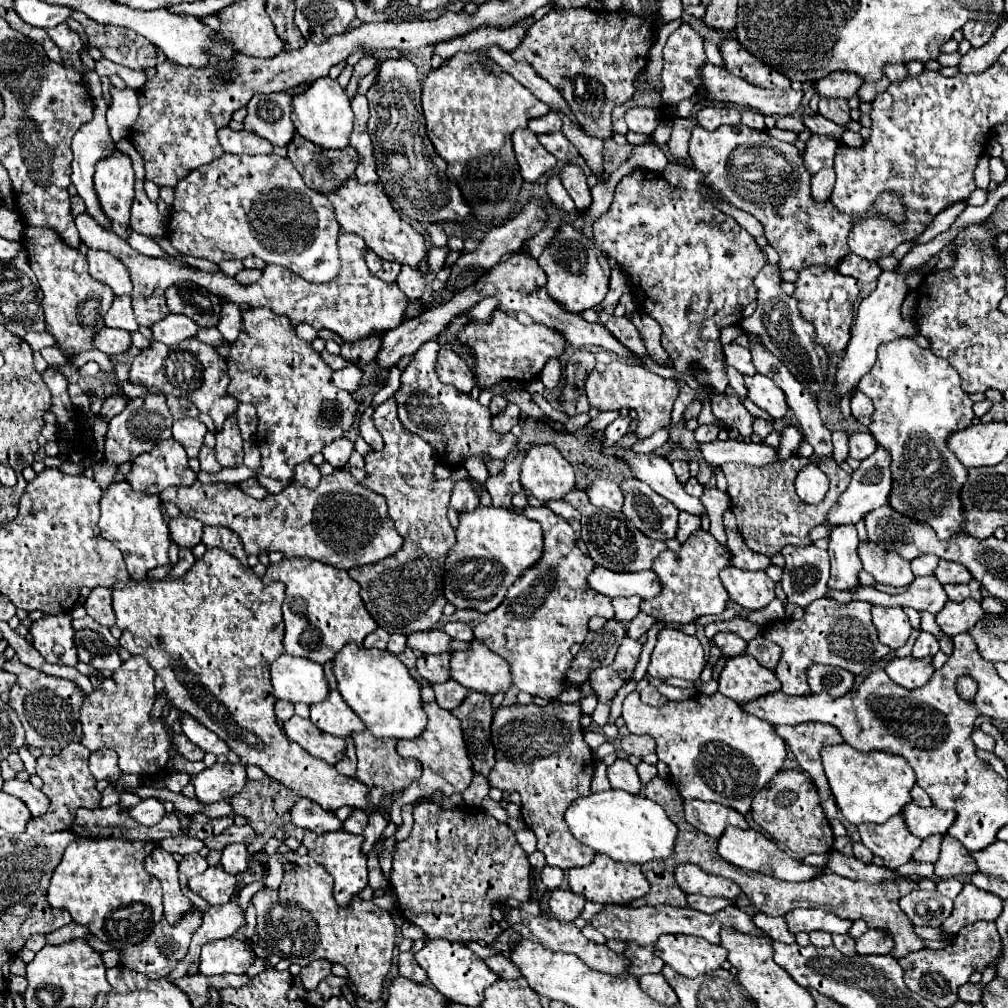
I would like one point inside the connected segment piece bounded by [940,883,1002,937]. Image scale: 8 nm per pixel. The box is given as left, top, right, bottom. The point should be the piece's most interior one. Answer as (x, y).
(973, 904)

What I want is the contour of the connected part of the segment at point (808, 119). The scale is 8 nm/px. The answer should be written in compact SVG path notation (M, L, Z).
M804 113L804 125L806 125L806 129L810 129L812 133L820 133L820 135L828 135L828 133L830 133L830 135L836 137L836 139L840 139L840 137L842 137L842 131L844 131L844 127L828 121L826 117L822 117L822 115L818 115L818 113L814 113L814 115L806 115L806 113Z

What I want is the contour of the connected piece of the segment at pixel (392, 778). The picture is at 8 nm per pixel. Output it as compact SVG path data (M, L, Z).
M368 729L352 733L352 739L356 743L356 753L358 753L358 773L356 777L368 785L370 789L370 801L374 805L380 805L384 795L390 795L394 791L406 789L412 781L416 781L422 773L420 761L416 759L404 759L396 753L396 739L376 739Z

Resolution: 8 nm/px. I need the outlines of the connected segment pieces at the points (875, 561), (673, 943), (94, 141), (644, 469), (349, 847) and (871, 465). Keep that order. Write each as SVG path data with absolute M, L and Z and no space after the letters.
M864 541L858 545L864 571L868 571L878 583L904 587L914 581L910 561L896 555L896 551L884 551L878 543Z
M660 935L654 945L654 955L686 977L716 971L726 961L724 947L712 945L702 937L686 935Z
M96 97L96 99L94 99L94 117L92 117L92 121L84 123L84 125L76 131L76 135L74 135L74 139L72 139L72 151L74 151L72 183L76 185L78 195L84 199L86 209L88 209L88 215L92 215L92 217L94 217L102 227L106 227L106 229L110 229L110 221L108 221L106 215L102 213L100 203L98 203L98 199L96 199L94 183L92 183L92 171L94 171L94 167L96 167L96 163L98 163L100 159L104 159L108 153L112 153L112 151L116 149L116 143L112 141L112 137L110 137L110 133L108 133L108 125L106 125L106 109L108 109L108 107L110 107L110 105L108 105L108 101L106 101L104 97Z
M620 449L618 457L622 457L630 465L636 479L650 485L658 495L672 501L680 511L686 511L698 517L706 515L702 501L684 491L684 485L676 479L672 465L668 465L664 457L636 455L630 449Z
M306 831L304 845L308 849L308 855L316 859L320 865L324 865L328 873L334 877L334 899L338 901L338 905L348 905L352 895L360 893L368 885L366 855L362 853L362 835L352 835L346 831L316 835L312 831Z
M878 447L868 459L860 463L860 467L852 473L852 481L848 489L838 497L836 505L828 511L828 519L822 523L824 527L838 527L838 525L854 525L858 523L868 511L874 511L882 505L886 505L888 495L892 489L892 475L890 475L890 457L888 451Z

